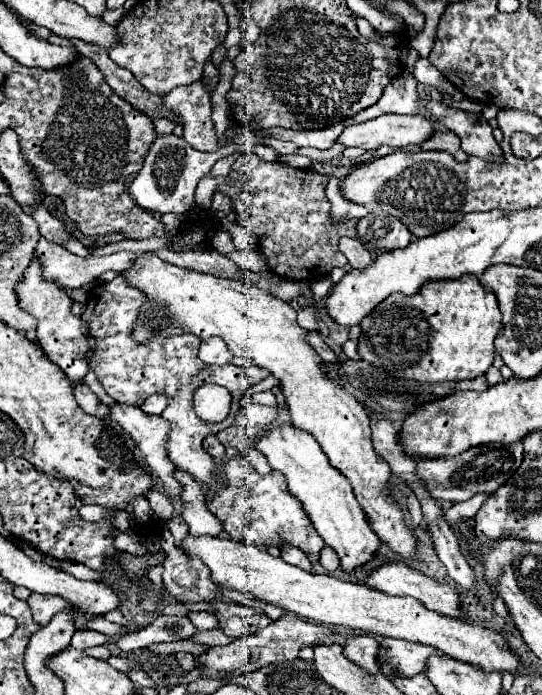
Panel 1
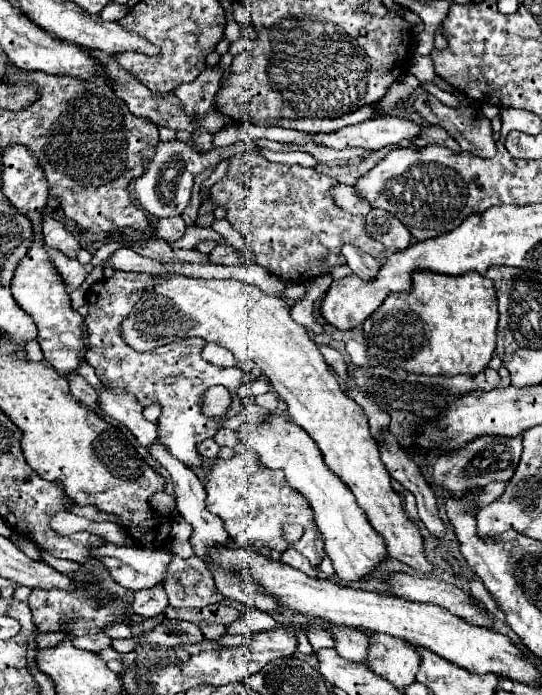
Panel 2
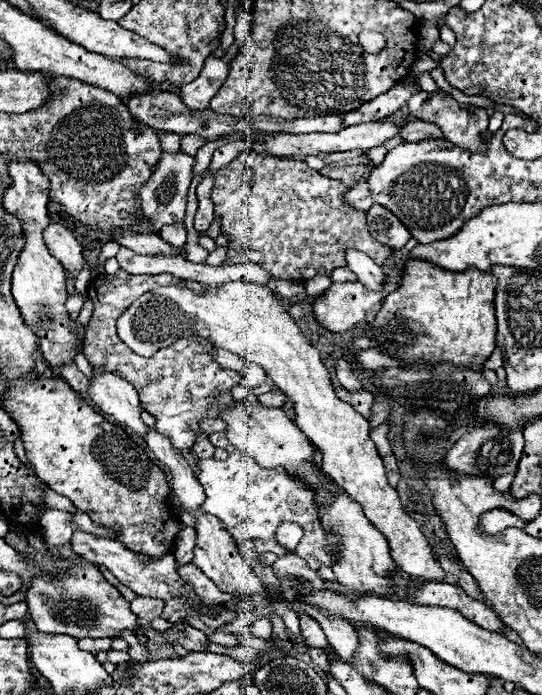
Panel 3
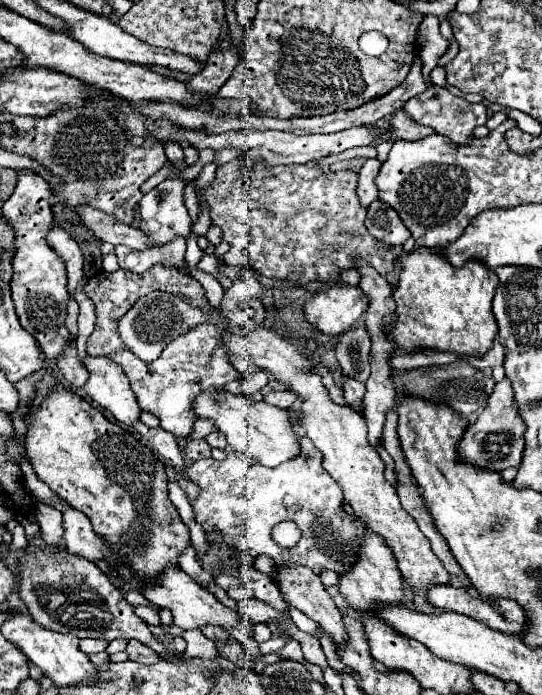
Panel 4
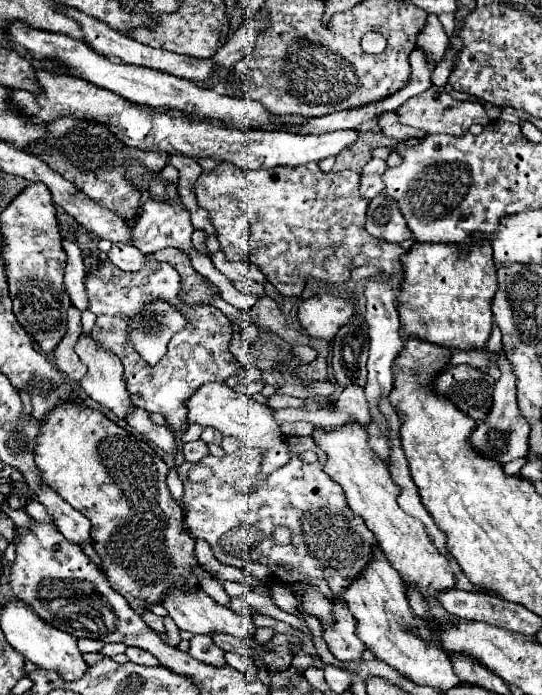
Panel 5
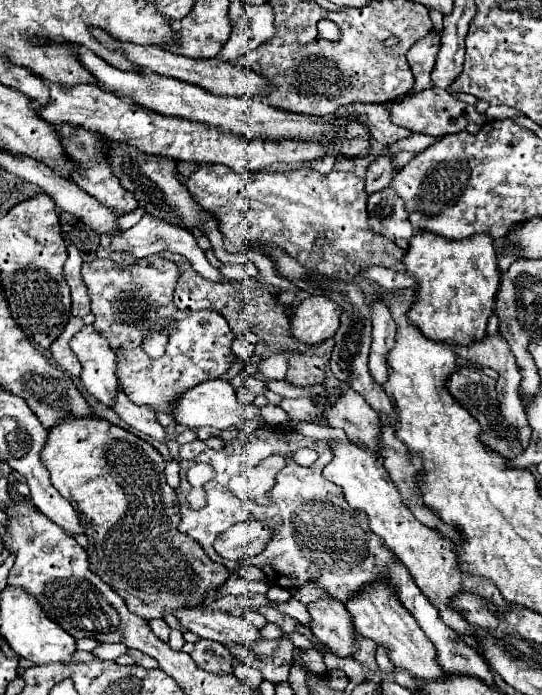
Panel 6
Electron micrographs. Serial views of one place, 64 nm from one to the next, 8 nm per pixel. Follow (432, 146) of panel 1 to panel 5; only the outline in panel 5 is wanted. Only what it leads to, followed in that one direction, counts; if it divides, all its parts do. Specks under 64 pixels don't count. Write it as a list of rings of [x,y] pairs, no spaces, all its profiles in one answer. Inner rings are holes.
[[[388,112],[388,114],[382,114],[380,116],[380,128],[382,132],[388,136],[388,138],[396,138],[396,140],[410,140],[410,138],[424,138],[426,134],[424,132],[418,132],[416,128],[412,126],[402,126],[398,122],[398,116],[396,112]]]

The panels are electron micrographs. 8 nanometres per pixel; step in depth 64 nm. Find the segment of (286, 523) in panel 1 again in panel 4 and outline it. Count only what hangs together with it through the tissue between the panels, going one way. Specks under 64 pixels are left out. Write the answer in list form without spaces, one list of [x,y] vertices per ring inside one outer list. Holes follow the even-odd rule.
[[[316,448],[272,470],[260,466],[256,458],[234,450],[222,462],[214,458],[194,462],[186,468],[186,476],[202,488],[200,498],[192,504],[194,518],[204,530],[212,526],[218,528],[228,546],[250,552],[252,558],[268,554],[274,566],[304,564],[316,574],[322,570],[342,574],[350,568],[350,562],[356,560],[356,546],[364,526],[358,520],[354,524],[352,518],[342,512],[342,488],[322,468],[322,452]],[[282,520],[292,520],[302,530],[302,538],[292,550],[280,548],[272,540],[270,532],[274,524]]]

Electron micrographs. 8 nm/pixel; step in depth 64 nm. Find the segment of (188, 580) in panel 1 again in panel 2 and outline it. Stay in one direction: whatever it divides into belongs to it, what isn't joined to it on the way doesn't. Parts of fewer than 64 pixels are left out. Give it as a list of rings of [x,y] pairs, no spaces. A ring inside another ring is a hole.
[[[172,552],[172,560],[166,570],[164,588],[170,600],[170,606],[182,608],[204,608],[208,604],[222,602],[224,596],[216,590],[214,578],[206,562],[202,562],[198,556],[180,558]]]

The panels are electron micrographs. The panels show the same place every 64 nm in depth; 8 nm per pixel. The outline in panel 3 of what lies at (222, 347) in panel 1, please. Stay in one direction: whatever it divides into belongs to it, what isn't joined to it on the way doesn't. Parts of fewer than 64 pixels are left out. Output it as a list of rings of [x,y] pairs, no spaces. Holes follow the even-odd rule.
[[[212,348],[212,350],[210,350],[210,356],[214,356],[216,362],[218,362],[222,368],[232,368],[232,370],[236,370],[236,372],[240,372],[240,374],[244,374],[244,370],[246,370],[244,360],[240,360],[236,354],[232,354],[232,352],[228,352],[228,350]]]

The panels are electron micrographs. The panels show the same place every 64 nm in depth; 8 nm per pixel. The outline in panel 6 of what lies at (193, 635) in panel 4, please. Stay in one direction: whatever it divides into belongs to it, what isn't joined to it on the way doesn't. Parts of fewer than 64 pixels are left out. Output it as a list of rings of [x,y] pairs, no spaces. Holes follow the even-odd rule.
[[[200,638],[196,644],[194,644],[194,650],[192,650],[192,660],[208,670],[208,672],[214,672],[214,674],[220,674],[220,672],[232,672],[234,674],[234,668],[232,668],[232,654],[222,646],[222,644],[216,644],[214,640],[204,640]]]

